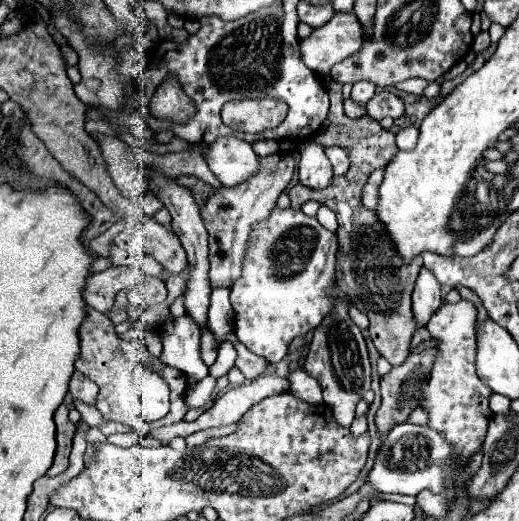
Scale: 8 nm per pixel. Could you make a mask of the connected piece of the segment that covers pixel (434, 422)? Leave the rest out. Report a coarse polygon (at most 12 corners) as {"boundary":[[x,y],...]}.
{"boundary":[[474,302],[442,304],[426,326],[440,354],[424,390],[428,426],[480,448],[492,390],[476,374]]}

